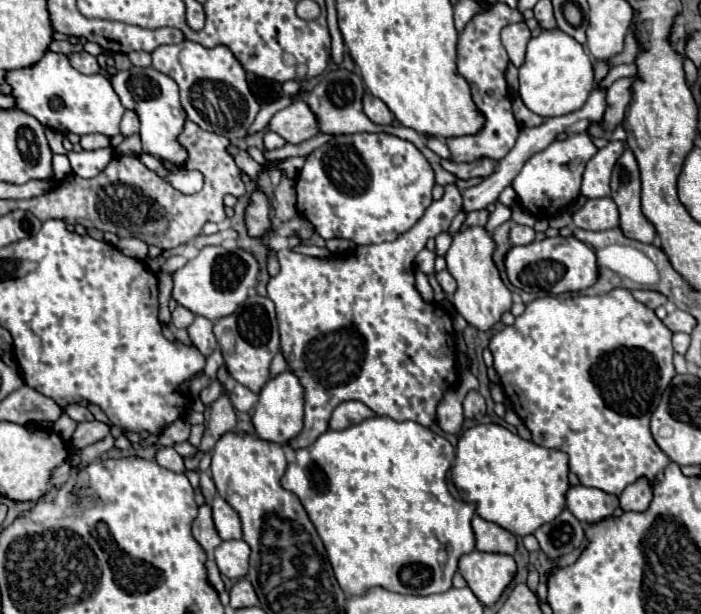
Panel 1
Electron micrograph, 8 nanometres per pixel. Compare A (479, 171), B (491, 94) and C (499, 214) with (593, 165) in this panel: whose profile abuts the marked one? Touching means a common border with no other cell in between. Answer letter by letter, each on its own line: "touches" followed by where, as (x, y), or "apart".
A: apart
B: apart
C: apart

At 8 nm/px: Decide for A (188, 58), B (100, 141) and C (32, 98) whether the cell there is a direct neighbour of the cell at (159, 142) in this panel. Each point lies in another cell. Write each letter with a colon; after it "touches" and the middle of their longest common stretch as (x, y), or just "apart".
A: touches (176, 85)
B: apart
C: touches (117, 95)

